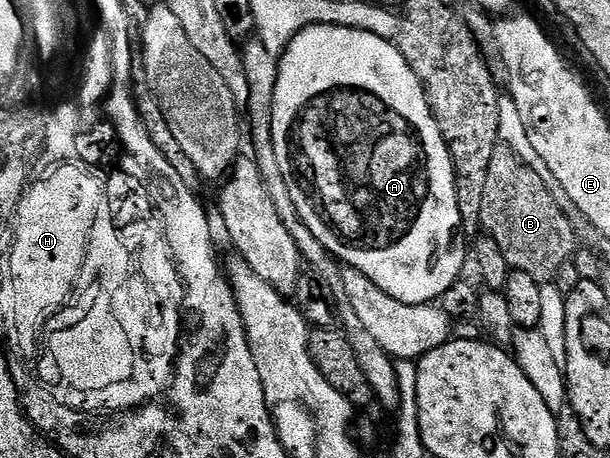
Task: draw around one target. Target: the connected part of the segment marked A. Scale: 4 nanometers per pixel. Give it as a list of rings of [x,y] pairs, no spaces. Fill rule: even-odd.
[[[309,26],[301,30],[288,44],[278,63],[275,102],[272,104],[272,137],[275,141],[277,162],[284,172],[292,203],[312,235],[324,250],[351,270],[364,272],[376,288],[388,292],[404,304],[434,304],[452,284],[463,277],[462,246],[458,243],[462,228],[460,208],[457,207],[457,184],[454,182],[454,164],[449,148],[441,135],[437,121],[430,110],[425,88],[405,62],[398,47],[389,38],[381,38],[367,30],[343,26]]]

